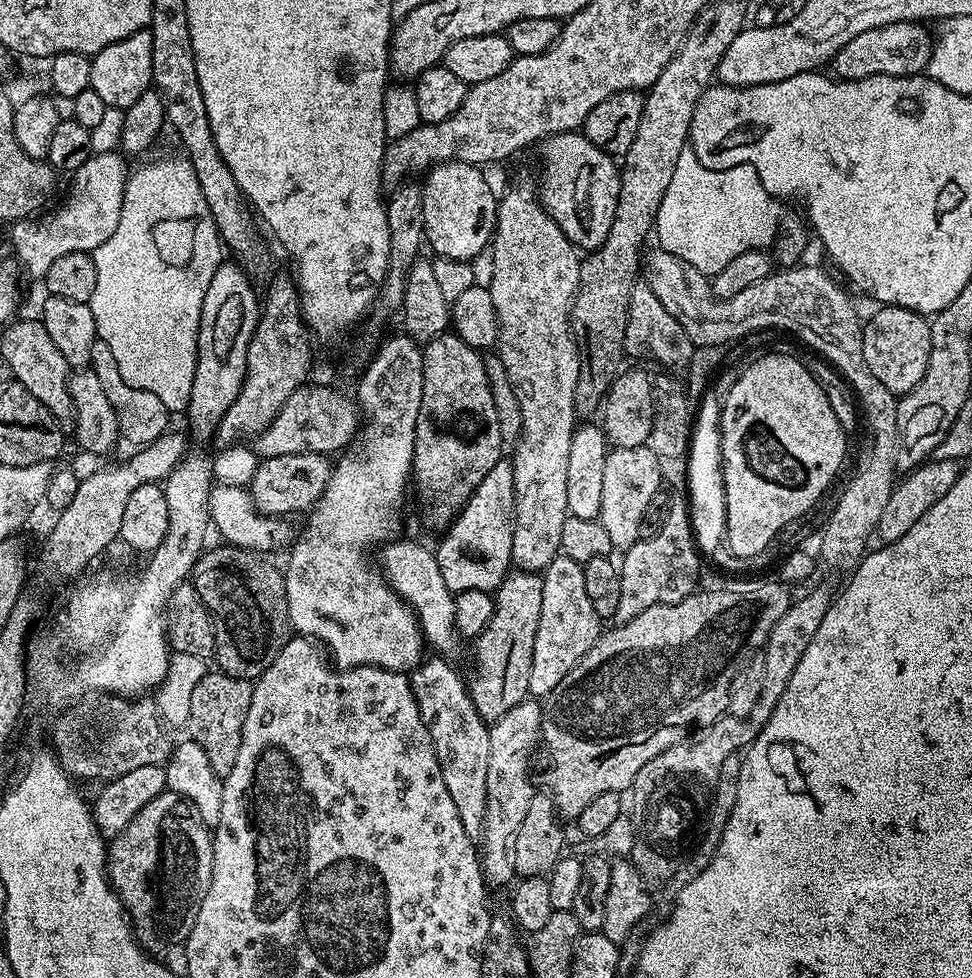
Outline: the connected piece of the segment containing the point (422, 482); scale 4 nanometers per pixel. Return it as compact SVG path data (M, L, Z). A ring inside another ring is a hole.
M451 331L427 341L422 351L422 406L418 410L412 471L415 487L416 484L420 487L420 496L424 499L425 522L432 528L444 530L464 509L464 503L478 482L490 474L490 466L501 460L500 448L505 447L505 442L502 430L498 430L498 410L494 406L494 394L484 369L484 356Z

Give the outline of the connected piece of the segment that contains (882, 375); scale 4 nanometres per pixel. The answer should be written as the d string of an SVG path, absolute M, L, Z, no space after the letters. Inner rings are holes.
M880 306L872 317L867 317L863 325L862 354L866 358L866 366L870 366L870 374L886 386L897 398L905 392L914 390L918 382L922 382L922 374L926 374L926 362L930 362L930 330L931 323L921 313L911 312L905 308Z

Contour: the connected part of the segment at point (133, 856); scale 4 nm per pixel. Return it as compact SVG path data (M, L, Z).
M171 790L158 794L154 802L146 802L146 806L138 810L134 822L130 822L122 834L111 837L106 848L108 880L124 905L136 940L145 952L163 954L168 946L183 944L187 940L212 881L212 838L213 833L202 822L195 806L185 796Z

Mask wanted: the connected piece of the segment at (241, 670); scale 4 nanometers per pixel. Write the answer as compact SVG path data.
M227 542L221 545L200 553L190 583L196 587L215 624L215 667L234 678L254 682L294 635L290 606L286 602L286 582L283 571L261 553Z

